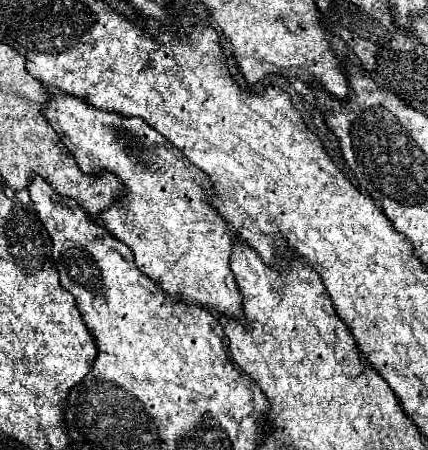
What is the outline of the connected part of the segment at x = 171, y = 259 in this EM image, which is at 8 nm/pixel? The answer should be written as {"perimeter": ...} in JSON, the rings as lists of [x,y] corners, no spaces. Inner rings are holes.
{"perimeter":[[[53,96],[43,114],[57,130],[65,146],[75,154],[75,162],[83,172],[97,174],[109,170],[123,180],[127,194],[121,200],[115,200],[115,204],[111,204],[105,212],[101,212],[101,220],[117,240],[133,250],[137,268],[157,286],[161,286],[161,290],[171,298],[199,304],[215,316],[221,314],[235,318],[243,326],[249,326],[243,312],[243,296],[239,294],[229,268],[229,256],[233,252],[235,236],[229,232],[227,220],[211,204],[215,188],[211,186],[207,174],[203,174],[195,164],[185,162],[183,152],[175,150],[175,146],[171,146],[167,138],[149,128],[141,118],[125,118],[115,112],[105,112],[75,96]]]}

